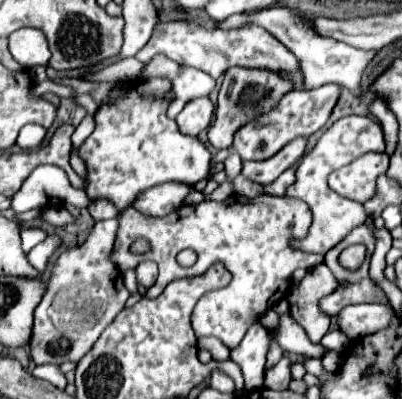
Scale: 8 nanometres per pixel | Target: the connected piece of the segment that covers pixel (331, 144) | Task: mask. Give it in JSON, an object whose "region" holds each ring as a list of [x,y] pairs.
{"region":[[[346,116],[334,122],[318,140],[314,150],[300,160],[298,172],[296,172],[296,184],[292,184],[286,192],[286,196],[294,196],[304,200],[312,212],[314,212],[314,222],[304,240],[296,240],[294,246],[308,250],[308,252],[318,252],[326,254],[330,248],[334,248],[340,240],[344,240],[356,226],[362,226],[366,220],[366,212],[362,204],[356,204],[354,200],[348,200],[340,194],[336,194],[326,178],[330,172],[336,168],[342,168],[350,164],[354,158],[366,154],[366,152],[384,152],[384,138],[382,138],[382,126],[368,116]]]}

